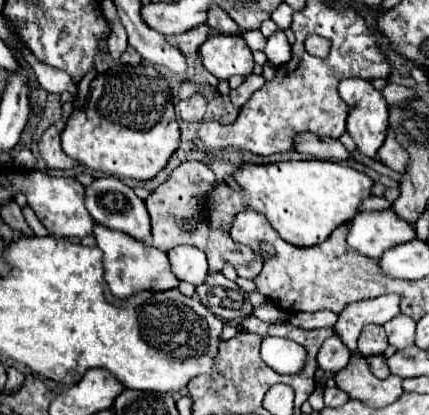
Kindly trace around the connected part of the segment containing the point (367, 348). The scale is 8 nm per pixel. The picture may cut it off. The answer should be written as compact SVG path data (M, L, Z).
M369 324L359 336L359 352L363 356L377 356L383 354L387 348L387 334L383 326L379 324Z

